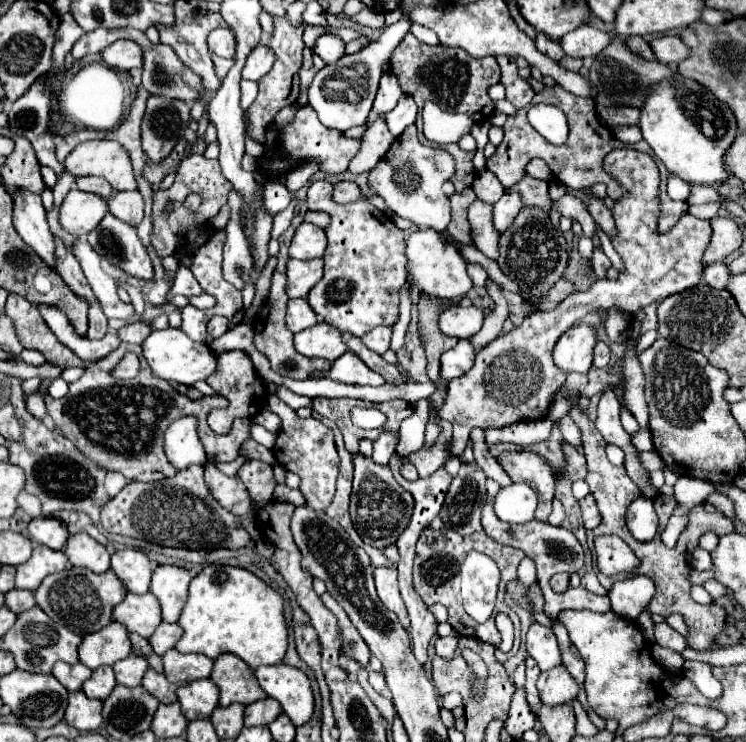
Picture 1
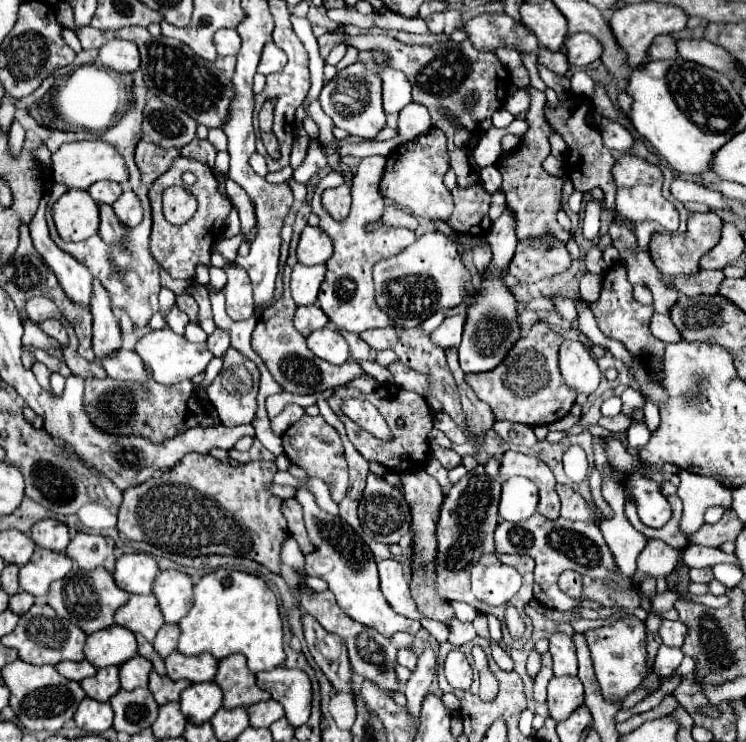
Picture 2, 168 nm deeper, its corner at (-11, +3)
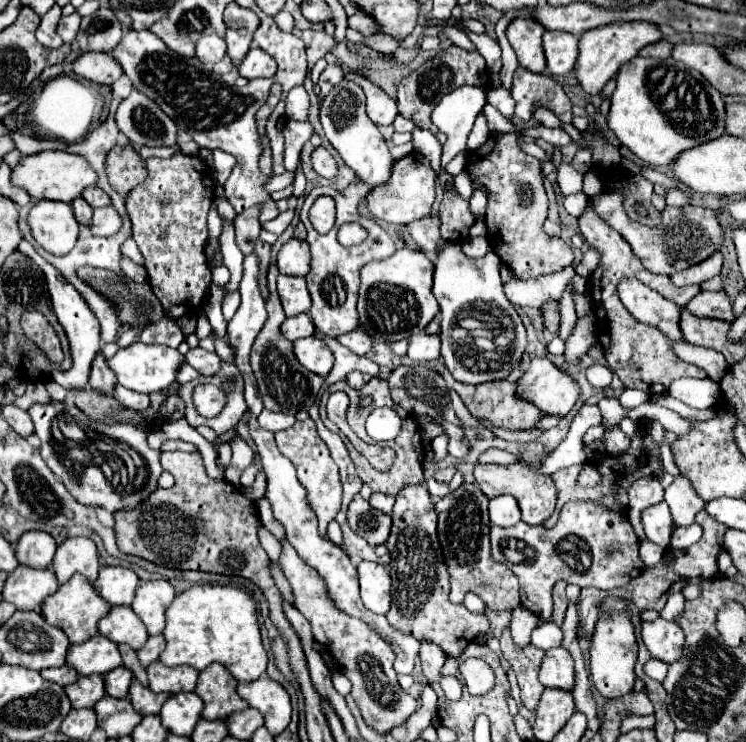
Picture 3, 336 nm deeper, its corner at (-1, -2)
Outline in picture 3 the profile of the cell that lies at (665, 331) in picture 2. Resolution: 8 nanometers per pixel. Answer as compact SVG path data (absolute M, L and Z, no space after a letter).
M671 342L671 346L673 346L673 352L681 360L703 368L707 372L707 376L711 380L715 380L715 382L719 382L725 376L727 368L729 368L725 358L723 358L723 354L719 354L717 350L693 346L693 344L687 344L687 342Z

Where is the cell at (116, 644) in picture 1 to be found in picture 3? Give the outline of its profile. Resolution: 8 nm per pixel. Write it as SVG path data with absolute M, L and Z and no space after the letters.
M97 634L83 644L71 644L67 664L83 676L107 674L109 670L121 666L121 654L113 640Z

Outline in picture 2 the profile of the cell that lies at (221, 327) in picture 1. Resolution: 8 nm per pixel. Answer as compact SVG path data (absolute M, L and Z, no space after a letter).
M215 329L213 335L207 337L207 349L215 355L215 357L223 357L225 351L229 349L229 333Z

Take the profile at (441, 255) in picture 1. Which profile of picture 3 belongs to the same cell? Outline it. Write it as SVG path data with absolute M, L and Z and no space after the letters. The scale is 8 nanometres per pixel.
M401 248L387 260L369 262L361 268L359 290L359 328L365 330L375 342L397 342L423 330L439 312L439 304L431 292L433 288L433 262L421 250Z

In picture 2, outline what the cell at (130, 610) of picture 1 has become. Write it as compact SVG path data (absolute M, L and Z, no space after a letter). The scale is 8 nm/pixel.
M131 595L131 599L115 611L115 623L133 633L141 633L147 641L153 641L165 621L153 595Z

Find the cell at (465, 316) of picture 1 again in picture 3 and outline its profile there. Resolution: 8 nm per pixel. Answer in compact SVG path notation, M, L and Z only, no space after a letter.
M419 332L417 336L409 338L409 350L407 356L411 360L417 362L429 362L429 360L437 360L441 352L441 338L439 334L427 334L427 332Z

